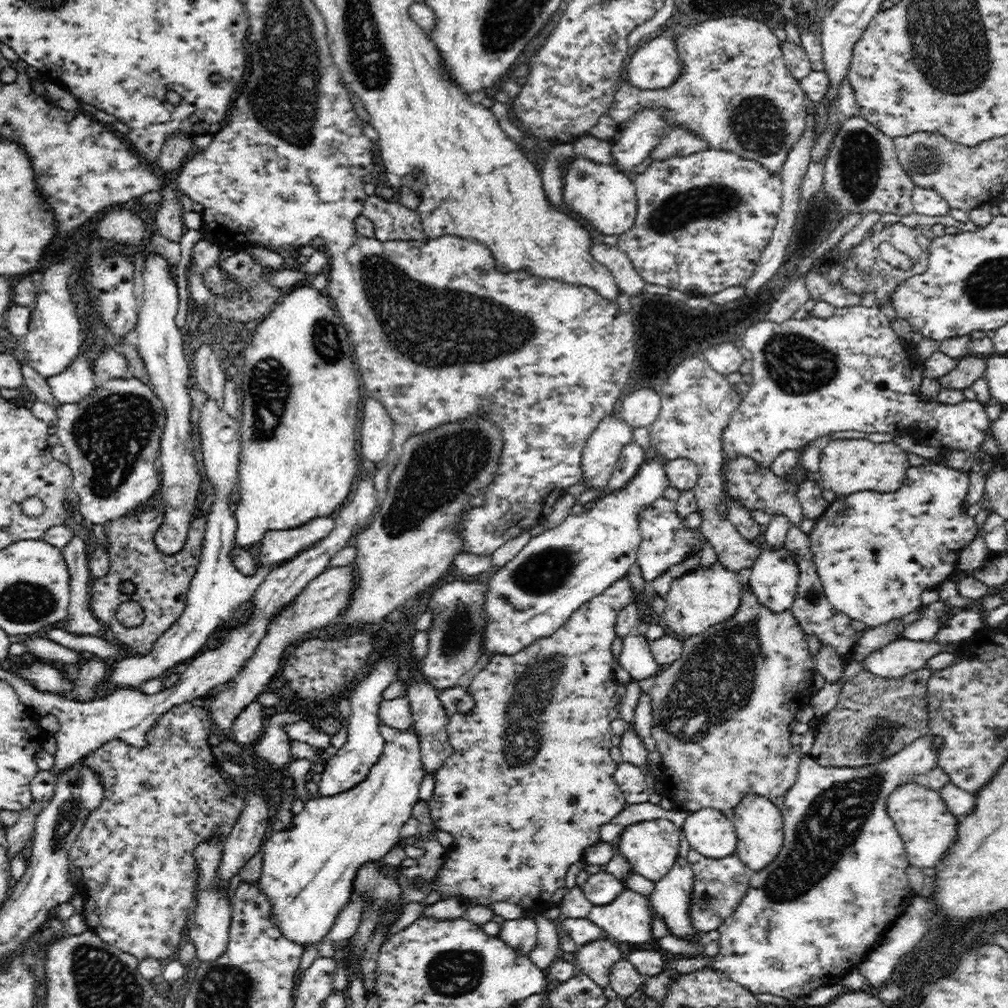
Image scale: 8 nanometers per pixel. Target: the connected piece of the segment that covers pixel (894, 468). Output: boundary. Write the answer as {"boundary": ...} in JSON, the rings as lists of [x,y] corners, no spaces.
{"boundary":[[[862,438],[830,441],[818,457],[818,466],[823,489],[836,493],[836,496],[847,496],[861,491],[895,492],[902,487],[912,464],[908,461],[906,451],[893,441],[874,443]]]}

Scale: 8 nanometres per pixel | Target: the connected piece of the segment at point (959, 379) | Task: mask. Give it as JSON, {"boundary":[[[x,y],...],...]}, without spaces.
{"boundary":[[[967,355],[958,359],[956,368],[941,376],[939,382],[942,387],[964,389],[971,386],[986,374],[987,358],[984,356]]]}

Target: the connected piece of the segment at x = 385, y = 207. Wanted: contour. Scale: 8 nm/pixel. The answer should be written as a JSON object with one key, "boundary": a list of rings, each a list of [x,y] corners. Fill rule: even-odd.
{"boundary":[[[370,195],[363,204],[361,214],[372,221],[375,237],[380,242],[425,238],[420,215],[416,210],[408,209],[398,202]]]}

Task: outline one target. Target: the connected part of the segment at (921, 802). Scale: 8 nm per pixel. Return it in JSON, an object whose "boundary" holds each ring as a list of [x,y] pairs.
{"boundary":[[[915,782],[903,784],[890,794],[886,810],[904,841],[906,858],[912,866],[922,869],[936,867],[956,840],[956,815],[950,812],[939,791],[930,787]]]}

